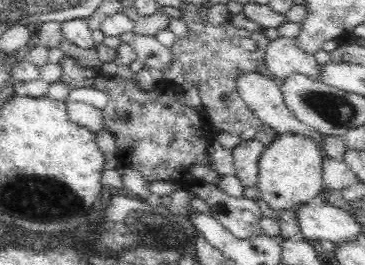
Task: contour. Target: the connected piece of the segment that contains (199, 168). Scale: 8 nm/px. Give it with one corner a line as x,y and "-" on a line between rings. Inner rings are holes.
63,56
57,63
60,68
61,82
69,87
69,91
75,88
86,87
94,90
101,90
107,94
108,100
102,109
104,119
102,129
108,131
116,142
118,148
119,164
137,170
147,183
153,181
173,181
180,188
188,188
192,185
217,185
223,174
211,169
211,162
208,161
207,149
211,143
209,130
201,125
201,115
189,105
184,98
181,87
163,81
152,91
142,90
136,80
128,80
117,74
106,77
97,75
99,67
87,68
80,64
75,58

